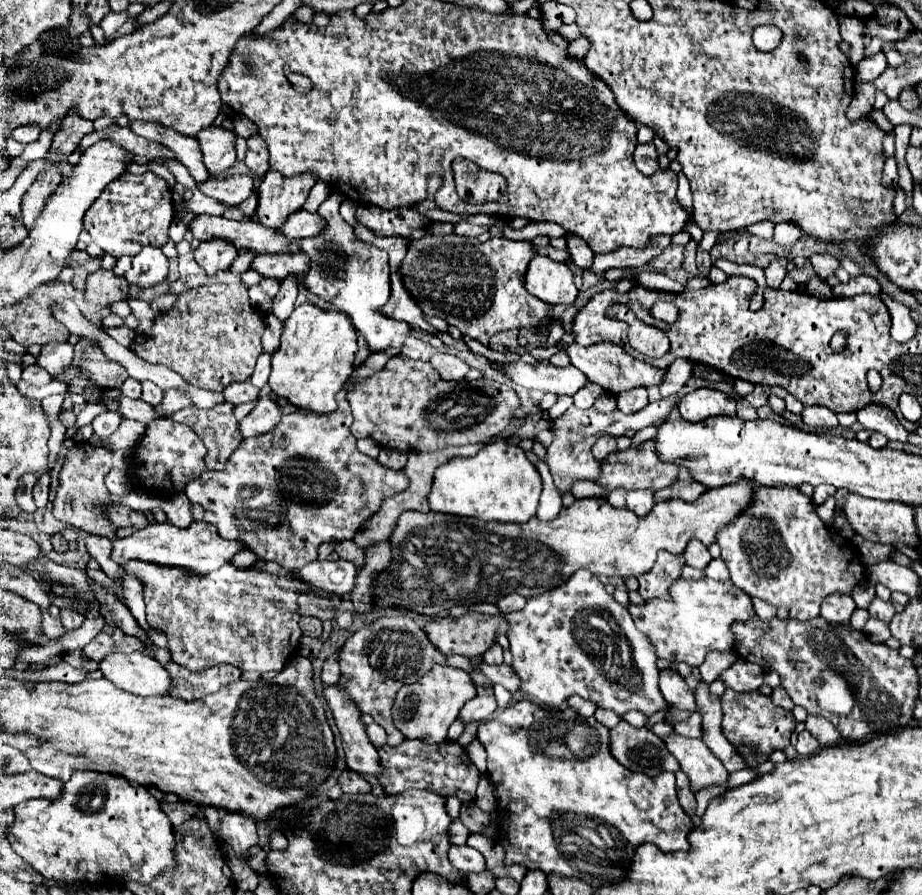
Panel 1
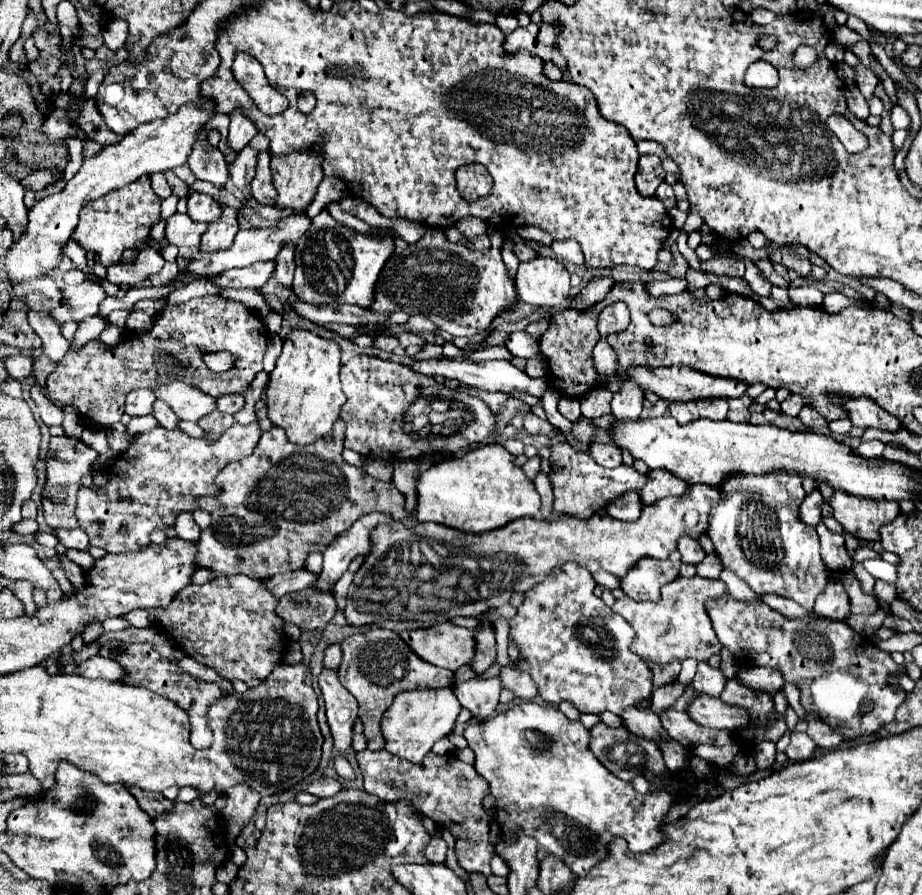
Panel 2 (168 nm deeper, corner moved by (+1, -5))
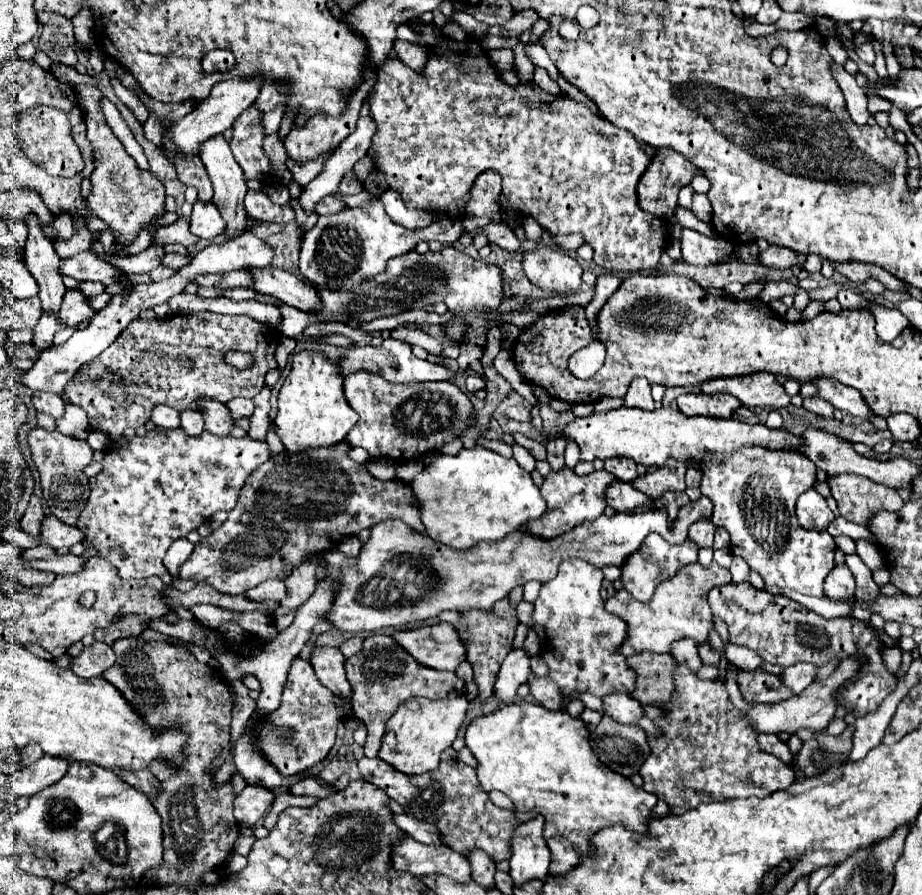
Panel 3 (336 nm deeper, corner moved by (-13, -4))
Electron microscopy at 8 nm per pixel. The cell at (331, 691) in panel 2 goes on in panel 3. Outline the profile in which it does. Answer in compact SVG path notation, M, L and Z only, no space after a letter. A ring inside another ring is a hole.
M316 647L312 653L312 667L320 683L338 697L350 701L352 687L344 673L344 661L346 661L344 655L336 647L322 647L322 649Z

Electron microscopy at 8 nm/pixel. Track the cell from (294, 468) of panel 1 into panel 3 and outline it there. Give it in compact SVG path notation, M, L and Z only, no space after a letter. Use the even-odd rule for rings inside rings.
M344 439L332 449L306 449L294 455L282 451L276 457L270 457L264 465L260 465L260 469L250 473L236 507L230 511L230 519L196 543L194 553L180 567L180 579L204 581L222 593L240 595L266 579L290 577L304 557L324 555L328 549L336 549L342 537L358 535L362 529L370 529L380 521L400 519L414 531L424 533L420 507L412 487L400 479L378 481L362 465L352 461L348 453L350 445Z

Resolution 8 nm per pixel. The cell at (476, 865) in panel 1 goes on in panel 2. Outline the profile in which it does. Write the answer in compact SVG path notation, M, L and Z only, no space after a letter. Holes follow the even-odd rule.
M432 836L424 848L424 856L430 862L444 862L446 860L446 842L438 836Z

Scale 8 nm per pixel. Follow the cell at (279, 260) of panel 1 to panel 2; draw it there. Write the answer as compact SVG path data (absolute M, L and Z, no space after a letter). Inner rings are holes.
M256 262L254 266L242 270L226 270L212 278L212 282L220 288L256 288L260 290L264 282L274 272L274 262Z

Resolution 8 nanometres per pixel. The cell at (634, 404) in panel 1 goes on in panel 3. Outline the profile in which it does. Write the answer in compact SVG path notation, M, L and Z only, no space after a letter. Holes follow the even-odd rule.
M642 377L634 379L630 383L630 389L628 389L626 397L624 397L624 405L626 407L640 407L640 409L646 409L646 411L656 409L654 399L650 395L650 383L644 381Z

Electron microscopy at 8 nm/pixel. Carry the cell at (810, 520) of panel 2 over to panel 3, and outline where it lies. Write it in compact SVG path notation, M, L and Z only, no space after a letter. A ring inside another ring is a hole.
M810 489L800 495L796 503L796 515L804 529L820 529L820 531L826 531L828 525L836 519L826 499L816 489Z

